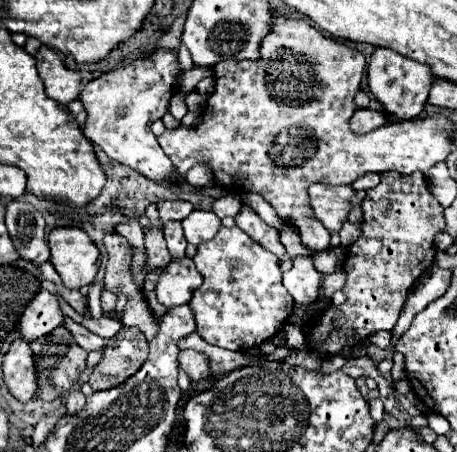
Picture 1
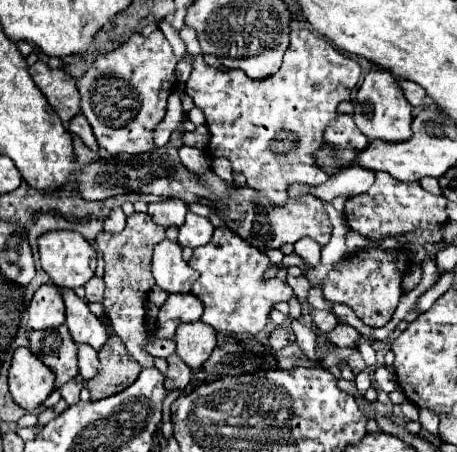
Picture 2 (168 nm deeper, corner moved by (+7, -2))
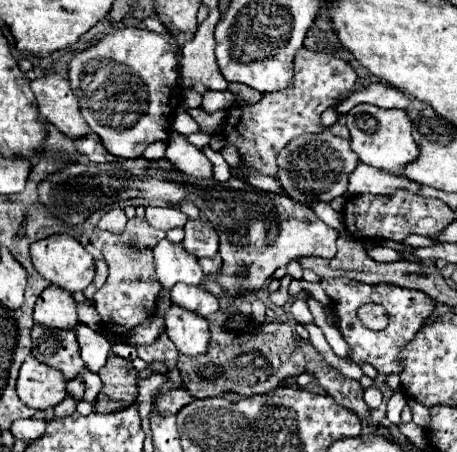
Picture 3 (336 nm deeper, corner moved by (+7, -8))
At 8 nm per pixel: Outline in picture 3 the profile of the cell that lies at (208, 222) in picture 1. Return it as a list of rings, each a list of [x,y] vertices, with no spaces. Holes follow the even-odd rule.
[[[204,218],[198,220],[188,220],[184,226],[184,248],[202,258],[202,256],[214,256],[218,254],[218,236],[212,224]]]

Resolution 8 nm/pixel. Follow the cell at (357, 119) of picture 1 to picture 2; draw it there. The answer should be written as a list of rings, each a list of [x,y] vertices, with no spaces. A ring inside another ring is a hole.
[[[340,114],[336,120],[332,120],[324,132],[324,140],[328,144],[334,144],[338,150],[350,150],[350,148],[364,148],[368,146],[368,138],[360,132],[354,118],[348,114]]]

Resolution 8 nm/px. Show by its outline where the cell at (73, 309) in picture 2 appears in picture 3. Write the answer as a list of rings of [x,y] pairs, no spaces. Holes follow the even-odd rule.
[[[78,324],[76,326],[76,336],[78,336],[78,344],[80,344],[80,350],[82,350],[82,360],[84,360],[84,366],[98,374],[98,370],[106,364],[106,358],[110,354],[110,344],[104,336],[100,336],[98,332],[94,332],[92,328],[84,326],[84,324]]]

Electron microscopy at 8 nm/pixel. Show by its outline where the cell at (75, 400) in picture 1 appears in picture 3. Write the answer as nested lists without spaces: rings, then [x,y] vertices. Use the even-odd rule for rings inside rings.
[[[76,376],[76,378],[68,380],[68,394],[74,400],[82,400],[82,396],[84,396],[84,380],[82,380],[82,376]]]

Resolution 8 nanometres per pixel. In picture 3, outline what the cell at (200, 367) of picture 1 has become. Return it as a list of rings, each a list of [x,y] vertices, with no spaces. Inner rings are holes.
[[[176,304],[164,312],[166,334],[176,344],[180,354],[186,356],[200,356],[208,348],[208,322],[206,318],[198,316],[196,312],[188,312]]]

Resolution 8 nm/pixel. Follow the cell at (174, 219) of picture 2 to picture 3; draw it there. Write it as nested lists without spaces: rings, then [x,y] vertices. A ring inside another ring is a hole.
[[[146,208],[146,220],[150,226],[160,230],[172,230],[172,228],[184,228],[188,216],[180,208]]]

